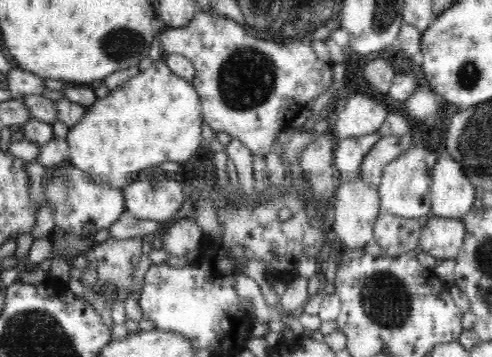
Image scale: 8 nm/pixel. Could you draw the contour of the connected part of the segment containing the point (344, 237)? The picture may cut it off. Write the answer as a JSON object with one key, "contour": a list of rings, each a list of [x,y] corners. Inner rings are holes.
{"contour":[[[360,177],[348,182],[342,181],[335,191],[334,205],[335,222],[333,230],[345,249],[364,247],[367,243],[375,241],[374,222],[376,216],[381,212],[381,201],[376,187]]]}

